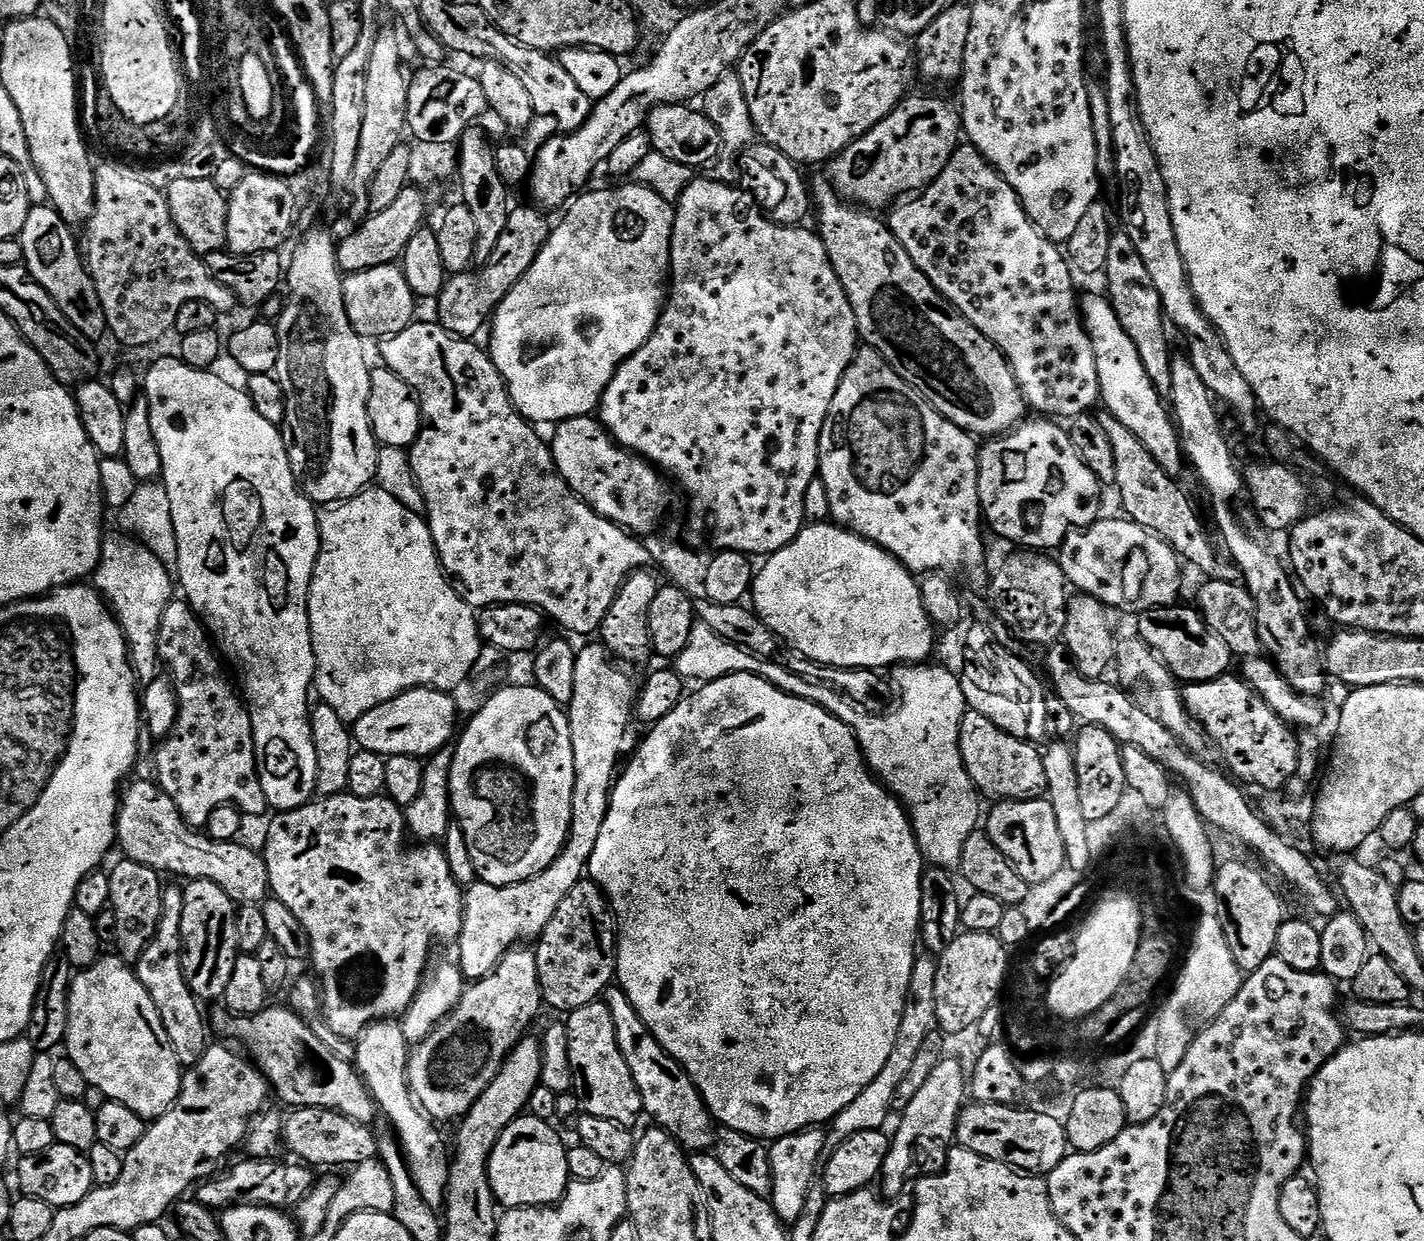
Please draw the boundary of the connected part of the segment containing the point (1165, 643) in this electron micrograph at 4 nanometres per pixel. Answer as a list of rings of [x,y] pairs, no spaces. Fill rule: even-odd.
[[[1180,607],[1152,608],[1148,612],[1139,613],[1139,639],[1143,640],[1151,651],[1153,648],[1160,655],[1159,663],[1167,668],[1177,681],[1201,684],[1225,675],[1231,669],[1228,667],[1234,663],[1234,657],[1226,642],[1222,642],[1222,638],[1218,638],[1218,634],[1210,630],[1207,620],[1195,607]]]

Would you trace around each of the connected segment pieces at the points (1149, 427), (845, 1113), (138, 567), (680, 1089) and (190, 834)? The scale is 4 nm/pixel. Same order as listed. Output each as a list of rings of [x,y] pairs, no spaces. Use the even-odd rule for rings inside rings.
[[[1085,295],[1082,300],[1082,315],[1098,362],[1103,407],[1111,412],[1114,418],[1118,418],[1118,422],[1122,422],[1126,430],[1133,432],[1138,442],[1142,442],[1142,446],[1150,450],[1150,454],[1154,454],[1154,462],[1158,462],[1158,466],[1162,466],[1166,474],[1173,478],[1182,477],[1180,475],[1183,474],[1184,468],[1186,472],[1186,457],[1180,444],[1180,432],[1176,428],[1176,421],[1150,380],[1142,358],[1139,357],[1138,348],[1122,328],[1111,301],[1103,295]]]
[[[920,954],[916,957],[916,965],[910,974],[910,986],[908,987],[908,997],[904,999],[904,1013],[902,1022],[898,1026],[898,1038],[894,1042],[894,1050],[890,1058],[886,1058],[886,1066],[882,1066],[882,1074],[846,1106],[830,1121],[830,1127],[827,1129],[828,1148],[833,1149],[842,1146],[854,1134],[862,1134],[866,1130],[881,1131],[885,1127],[884,1123],[888,1120],[888,1115],[894,1112],[898,1086],[902,1086],[902,1078],[910,1071],[910,1065],[918,1054],[918,1049],[922,1042],[937,1027],[936,1011],[934,1010],[934,982],[938,982],[938,970],[936,969],[937,957],[929,954]],[[832,1128],[832,1129],[831,1129]]]
[[[110,530],[101,539],[94,586],[128,638],[130,659],[137,679],[144,684],[151,683],[159,673],[157,670],[160,670],[158,626],[166,606],[175,595],[173,575],[141,540],[123,531]]]
[[[609,987],[602,1000],[610,1010],[610,1018],[614,1018],[614,1034],[618,1038],[618,1050],[622,1050],[622,1058],[626,1058],[626,1066],[630,1066],[630,1074],[634,1074],[634,1086],[638,1086],[638,1094],[642,1094],[647,1119],[652,1119],[651,1123],[655,1127],[663,1128],[665,1132],[669,1132],[678,1141],[680,1147],[689,1153],[707,1153],[715,1145],[717,1129],[712,1128],[714,1117],[705,1106],[690,1074],[686,1074],[684,1067],[669,1052],[662,1050],[658,1038],[654,1038],[654,1034],[650,1034],[650,1030],[646,1030],[646,1022],[642,1022],[642,1018],[638,1018],[638,1010],[634,1010],[630,998],[626,998],[626,994],[620,987]]]
[[[151,779],[129,783],[120,796],[116,814],[118,848],[129,860],[150,866],[156,872],[184,876],[185,881],[209,880],[228,892],[237,905],[262,905],[269,899],[268,871],[263,855],[241,842],[214,840],[203,831],[191,828],[182,818],[178,806]]]

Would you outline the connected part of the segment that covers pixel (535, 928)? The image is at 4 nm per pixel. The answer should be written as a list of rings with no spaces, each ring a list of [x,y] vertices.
[[[595,643],[586,645],[584,649],[581,647],[576,653],[574,694],[566,706],[570,722],[570,743],[574,745],[574,798],[568,840],[556,861],[534,878],[505,888],[477,882],[467,889],[464,897],[464,925],[458,941],[460,947],[458,963],[465,981],[475,982],[492,975],[494,969],[509,952],[523,945],[520,944],[523,940],[535,941],[543,934],[550,918],[554,918],[554,910],[562,906],[562,898],[566,898],[566,894],[574,890],[577,882],[585,879],[590,854],[594,854],[594,846],[598,846],[598,834],[602,834],[602,822],[606,822],[608,808],[612,805],[612,789],[618,779],[618,769],[621,767],[620,755],[623,754],[624,743],[628,740],[628,727],[634,724],[634,705],[638,688],[635,683],[632,685],[631,678],[619,668],[621,665],[603,643]]]

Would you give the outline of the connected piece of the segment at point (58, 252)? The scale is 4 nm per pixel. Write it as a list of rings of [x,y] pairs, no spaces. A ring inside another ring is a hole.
[[[33,205],[28,211],[26,223],[18,237],[23,246],[24,266],[36,282],[54,300],[69,322],[88,340],[93,342],[107,335],[108,323],[105,308],[98,297],[97,288],[87,269],[74,238],[75,232],[60,213],[51,205]]]

